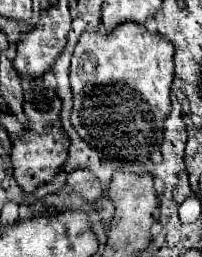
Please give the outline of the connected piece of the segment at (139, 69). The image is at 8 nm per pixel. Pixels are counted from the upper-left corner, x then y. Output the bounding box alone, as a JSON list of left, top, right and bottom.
[69,22,173,162]

